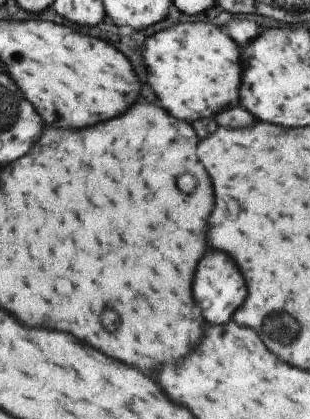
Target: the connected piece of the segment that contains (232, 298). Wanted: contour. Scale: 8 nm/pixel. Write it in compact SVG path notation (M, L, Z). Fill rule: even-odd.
M209 251L207 257L203 257L203 261L199 261L199 269L195 273L193 293L195 293L197 305L203 309L203 317L209 323L225 324L245 301L247 286L241 271L229 255L222 251Z

